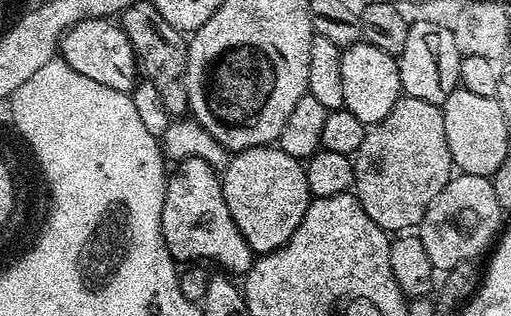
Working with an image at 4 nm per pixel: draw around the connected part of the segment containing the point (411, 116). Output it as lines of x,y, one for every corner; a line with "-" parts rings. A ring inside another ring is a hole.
406,95
392,105
388,117
373,124
367,130
360,149
353,155
354,185
353,194
358,204
376,221
376,225
387,233
406,233
421,224
424,213
436,201
436,197
448,185
452,178
452,160
448,149
448,137
444,133
442,108
437,103
420,101

